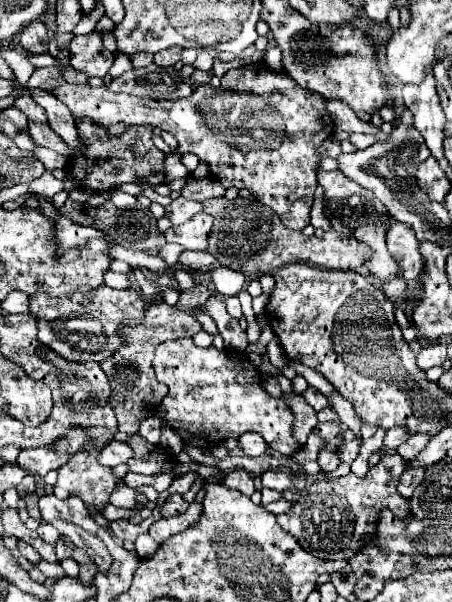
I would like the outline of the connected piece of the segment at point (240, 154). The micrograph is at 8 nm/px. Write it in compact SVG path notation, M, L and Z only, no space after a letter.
M250 65L248 71L248 83L232 79L234 75L224 75L222 83L218 87L202 85L198 87L192 97L188 99L150 99L150 97L136 97L128 93L112 93L108 87L80 87L72 83L60 83L52 95L72 111L76 119L90 117L96 125L104 127L112 135L122 135L124 129L130 125L152 125L164 131L170 131L178 139L178 153L194 153L200 161L206 161L210 167L210 173L224 185L224 187L246 187L262 201L264 205L270 205L276 215L282 219L282 223L288 229L302 231L310 223L310 207L312 197L316 191L316 167L320 163L320 157L316 155L318 145L334 133L334 123L326 111L324 97L312 91L306 91L286 75L278 75L270 71L264 65Z

